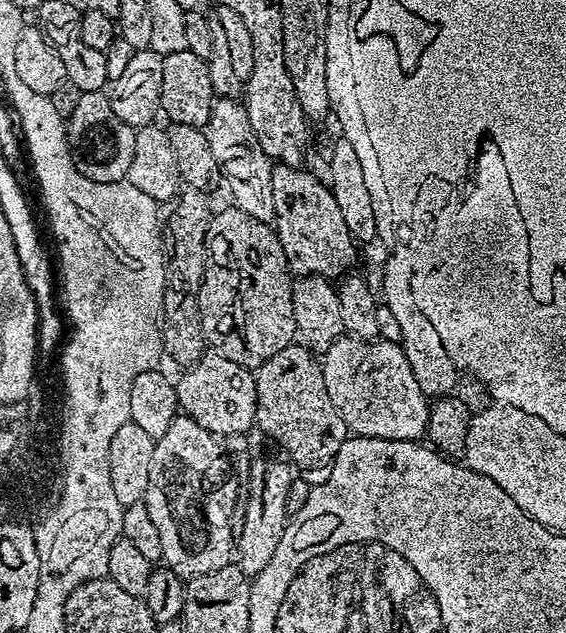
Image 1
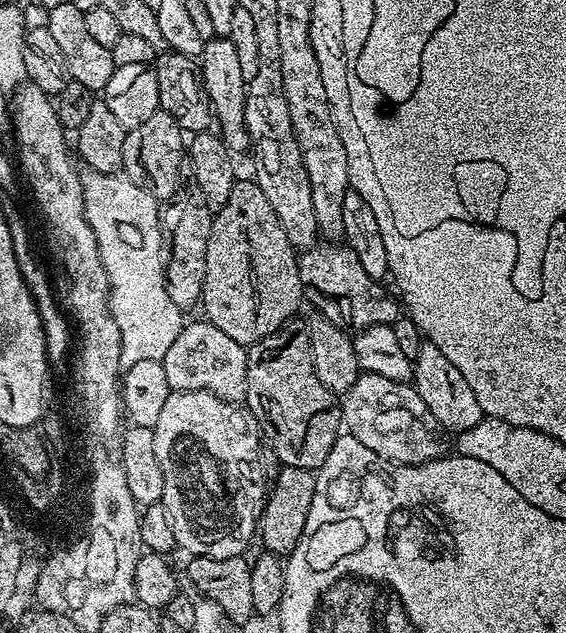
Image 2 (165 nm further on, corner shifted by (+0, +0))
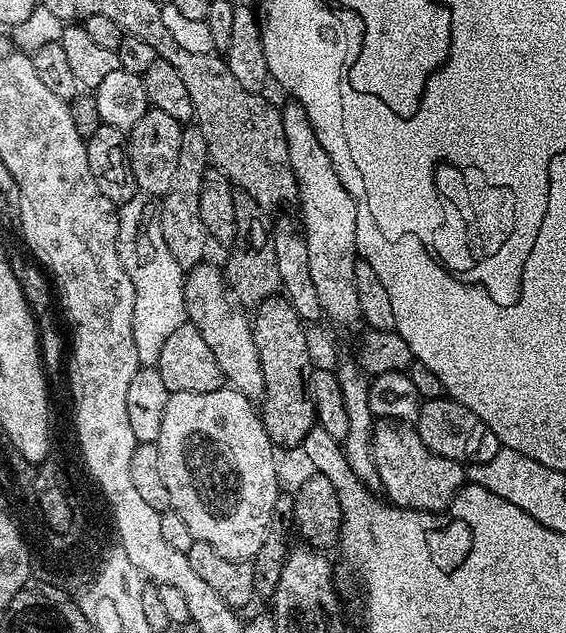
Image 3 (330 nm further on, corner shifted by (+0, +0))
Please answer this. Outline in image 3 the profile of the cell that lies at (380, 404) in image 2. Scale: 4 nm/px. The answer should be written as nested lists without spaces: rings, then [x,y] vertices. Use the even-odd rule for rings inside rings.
[[[377,419],[372,429],[372,457],[379,487],[384,487],[383,495],[398,508],[443,512],[466,483],[465,465],[430,451],[411,423]]]

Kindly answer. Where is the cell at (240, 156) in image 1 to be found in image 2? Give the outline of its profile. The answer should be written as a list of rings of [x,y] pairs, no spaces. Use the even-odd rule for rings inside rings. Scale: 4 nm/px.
[[[212,37],[205,41],[198,67],[201,84],[213,113],[213,119],[223,143],[234,154],[245,153],[251,147],[249,132],[245,126],[246,68],[244,58],[238,54],[231,37]]]

